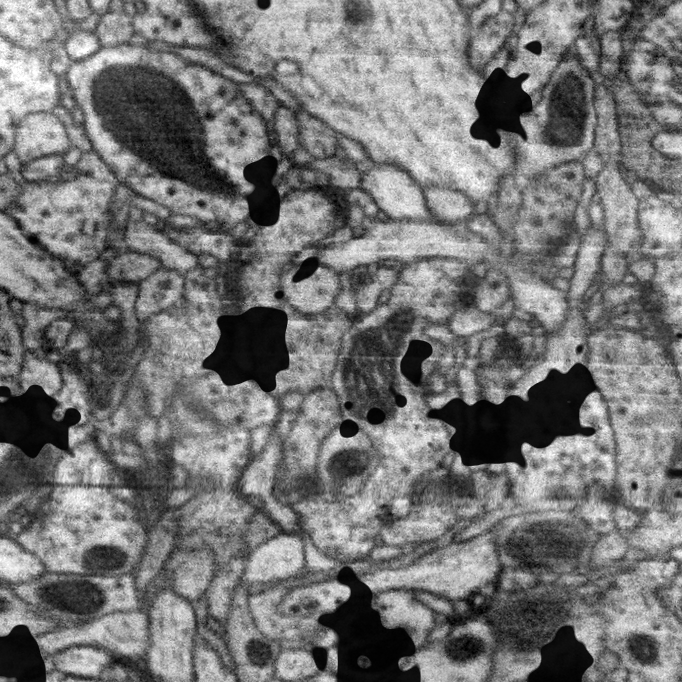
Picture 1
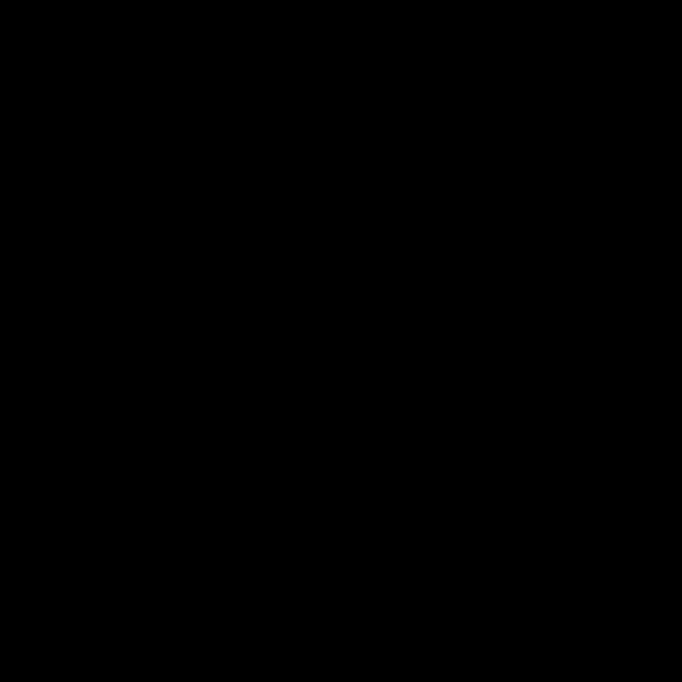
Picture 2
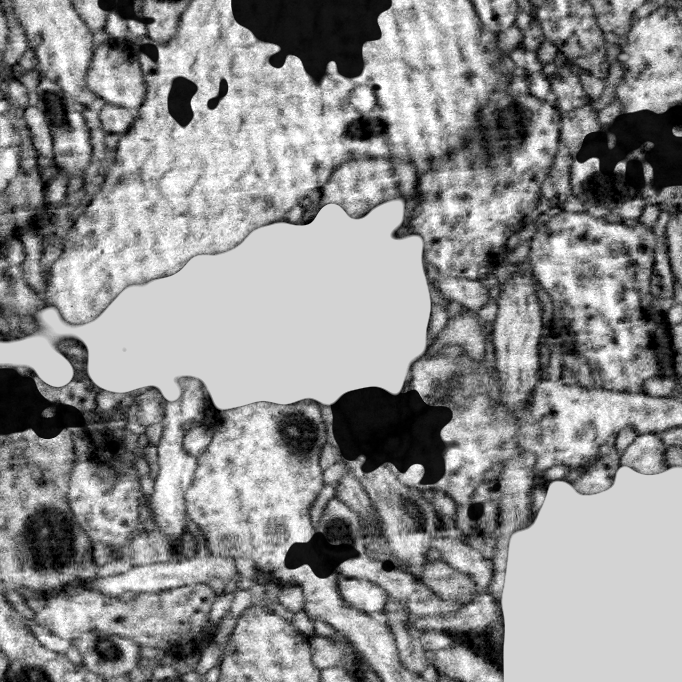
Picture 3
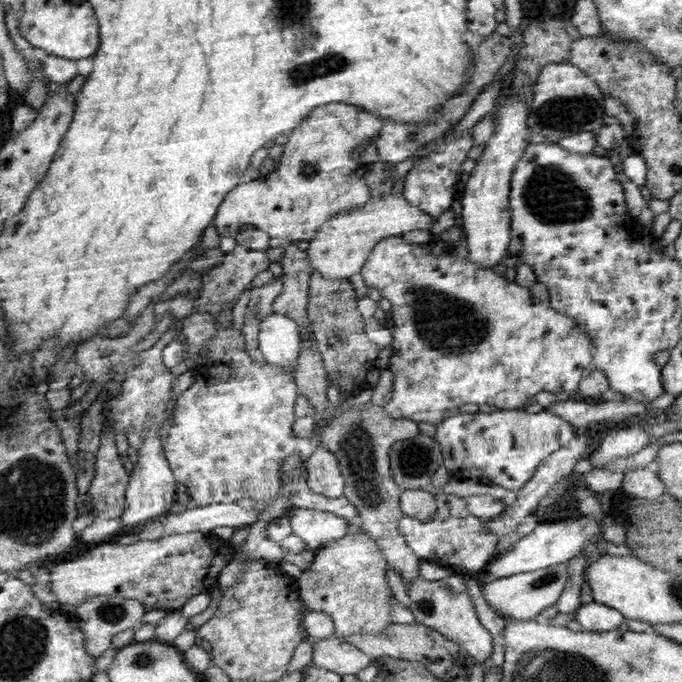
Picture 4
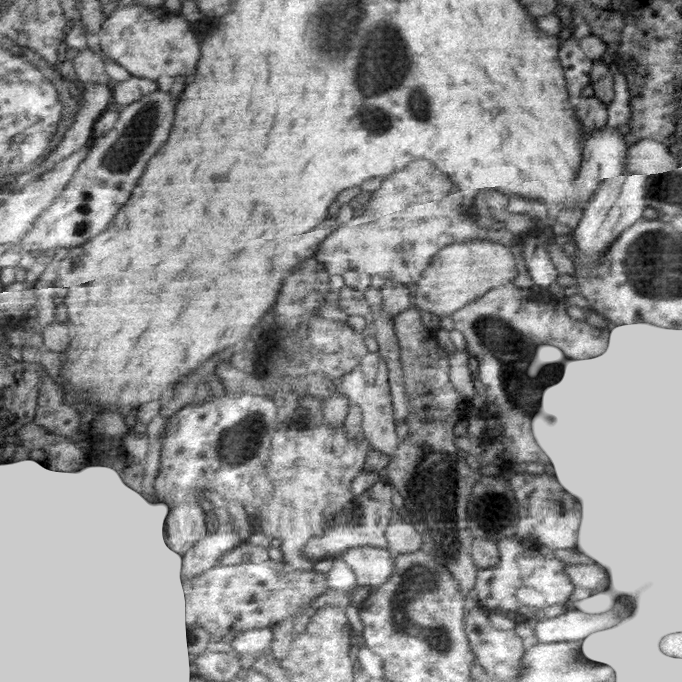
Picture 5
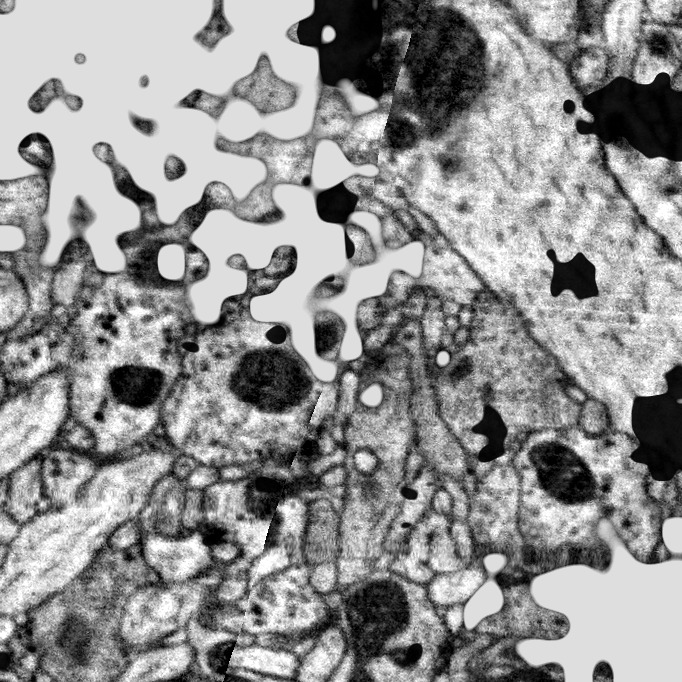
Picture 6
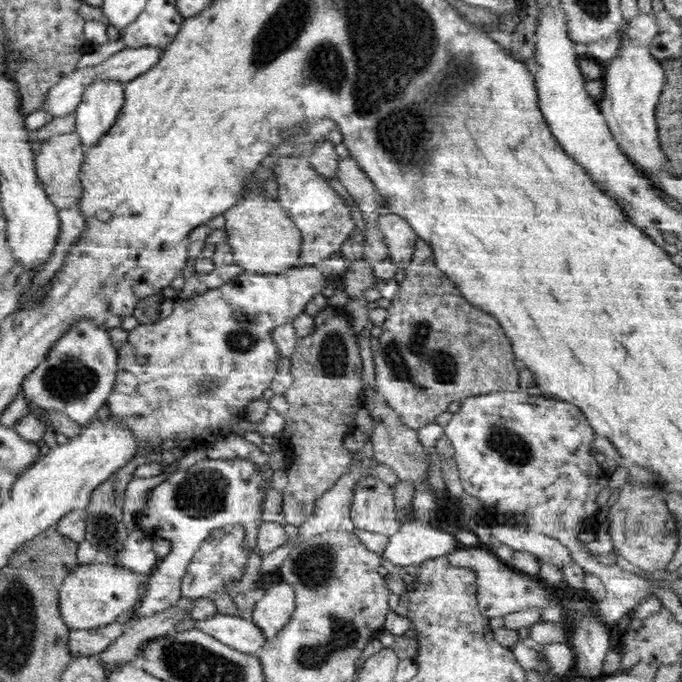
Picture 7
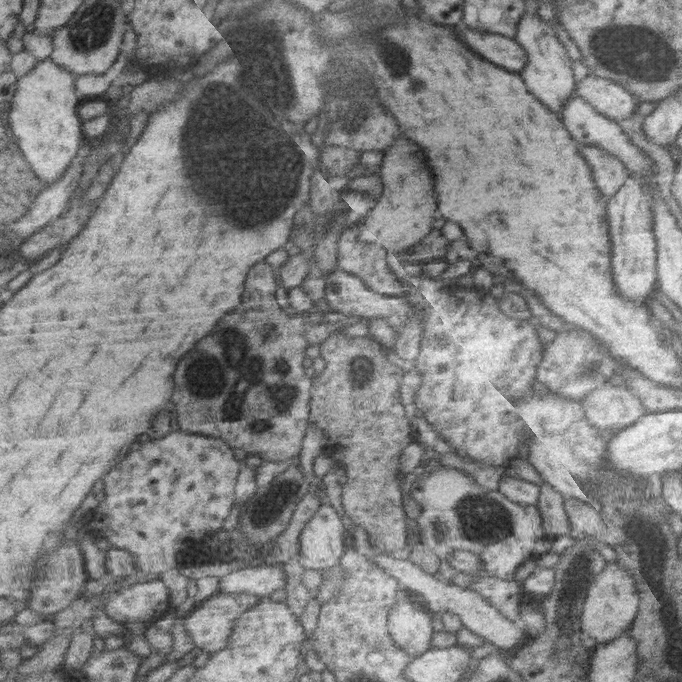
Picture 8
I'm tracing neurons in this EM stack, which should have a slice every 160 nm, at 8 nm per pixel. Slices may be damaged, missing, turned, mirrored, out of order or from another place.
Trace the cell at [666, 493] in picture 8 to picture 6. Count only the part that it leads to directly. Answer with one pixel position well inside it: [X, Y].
[65, 471]

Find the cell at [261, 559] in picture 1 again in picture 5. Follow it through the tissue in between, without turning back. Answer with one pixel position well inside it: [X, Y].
[374, 566]

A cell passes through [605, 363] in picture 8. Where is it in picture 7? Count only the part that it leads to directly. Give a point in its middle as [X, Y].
[77, 375]

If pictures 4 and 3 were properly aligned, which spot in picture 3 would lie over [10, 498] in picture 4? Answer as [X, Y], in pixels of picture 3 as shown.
[25, 537]

